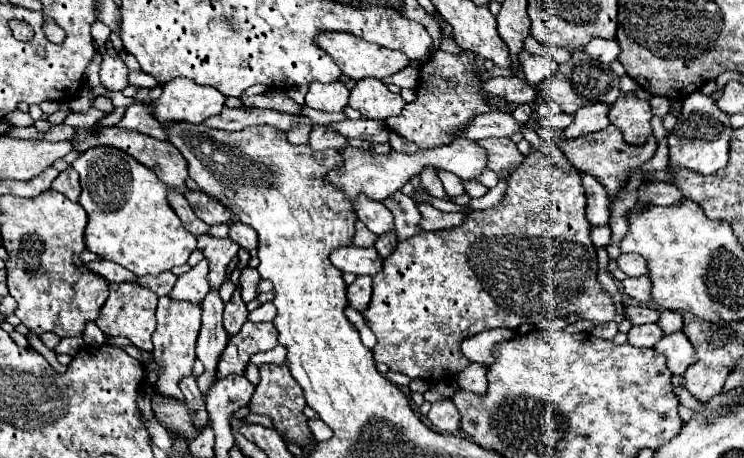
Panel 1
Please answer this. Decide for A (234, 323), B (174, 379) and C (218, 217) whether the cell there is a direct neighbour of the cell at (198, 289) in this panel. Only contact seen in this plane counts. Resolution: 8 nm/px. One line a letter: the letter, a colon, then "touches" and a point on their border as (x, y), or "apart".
A: apart
B: touches (182, 301)
C: apart

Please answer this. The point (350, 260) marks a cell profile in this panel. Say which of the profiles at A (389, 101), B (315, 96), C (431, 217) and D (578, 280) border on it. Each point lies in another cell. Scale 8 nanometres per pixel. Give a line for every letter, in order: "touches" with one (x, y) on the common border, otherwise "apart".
A: apart
B: apart
C: apart
D: touches (380, 269)

